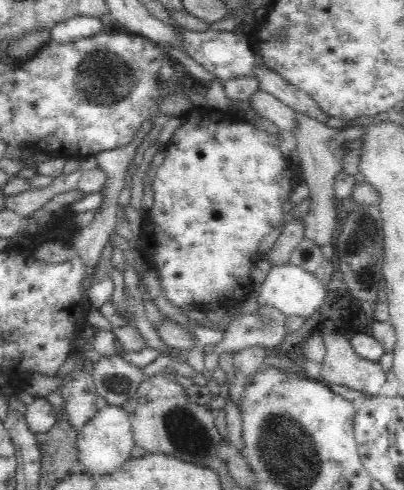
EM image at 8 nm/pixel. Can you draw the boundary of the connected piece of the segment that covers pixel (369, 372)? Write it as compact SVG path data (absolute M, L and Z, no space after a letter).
M331 333L323 340L326 353L321 363L321 380L324 383L345 385L355 391L364 391L367 396L381 394L386 372L378 361L371 362L355 354L345 335Z

